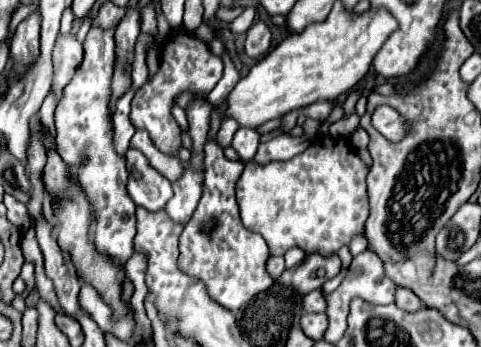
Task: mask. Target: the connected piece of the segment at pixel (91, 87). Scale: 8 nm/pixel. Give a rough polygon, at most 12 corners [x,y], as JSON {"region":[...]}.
{"region":[[90,28],[56,106],[98,254],[134,254],[136,204],[112,144],[114,30]]}

